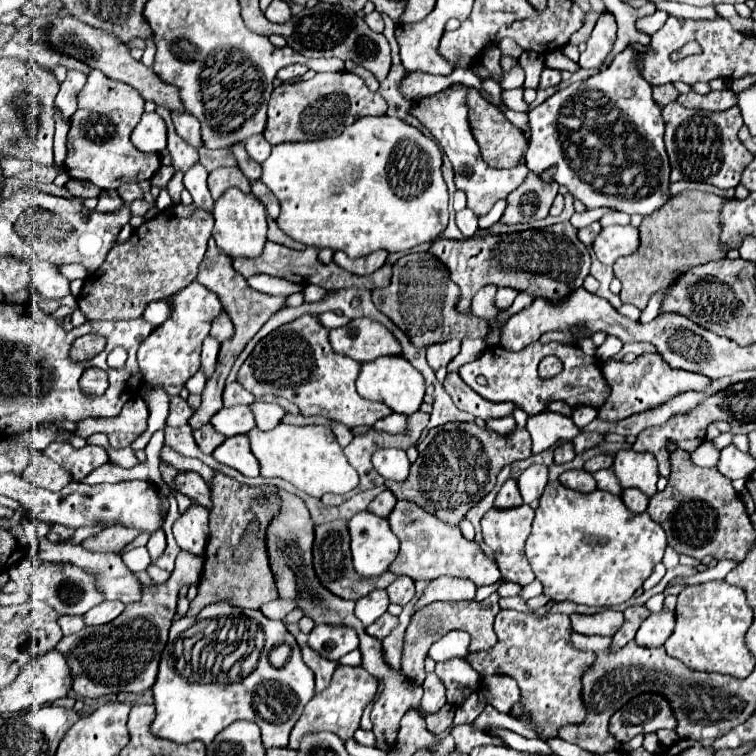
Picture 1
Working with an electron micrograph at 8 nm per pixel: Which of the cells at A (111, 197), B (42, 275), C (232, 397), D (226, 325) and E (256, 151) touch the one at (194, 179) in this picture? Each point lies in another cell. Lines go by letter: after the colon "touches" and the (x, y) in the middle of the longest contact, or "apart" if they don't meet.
A: apart
B: apart
C: apart
D: apart
E: apart

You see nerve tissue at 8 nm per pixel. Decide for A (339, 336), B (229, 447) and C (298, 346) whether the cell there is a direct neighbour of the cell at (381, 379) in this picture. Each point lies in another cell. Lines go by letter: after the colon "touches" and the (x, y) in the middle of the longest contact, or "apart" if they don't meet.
A: touches (379, 357)
B: apart
C: touches (368, 399)

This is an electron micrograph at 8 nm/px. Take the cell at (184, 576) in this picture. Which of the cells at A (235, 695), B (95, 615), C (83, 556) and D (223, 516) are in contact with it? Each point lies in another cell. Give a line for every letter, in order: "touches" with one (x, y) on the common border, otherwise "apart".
A: touches (160, 654)
B: touches (109, 621)
C: touches (139, 596)
D: touches (202, 570)

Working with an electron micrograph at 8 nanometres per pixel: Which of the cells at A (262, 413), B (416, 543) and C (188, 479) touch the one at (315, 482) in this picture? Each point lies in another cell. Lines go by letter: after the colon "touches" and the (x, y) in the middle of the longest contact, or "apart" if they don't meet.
A: touches (267, 429)
B: apart
C: apart

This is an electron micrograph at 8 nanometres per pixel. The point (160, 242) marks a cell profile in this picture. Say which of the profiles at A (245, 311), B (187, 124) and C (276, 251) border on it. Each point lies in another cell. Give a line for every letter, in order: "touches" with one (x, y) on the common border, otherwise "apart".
A: touches (203, 258)
B: apart
C: apart

